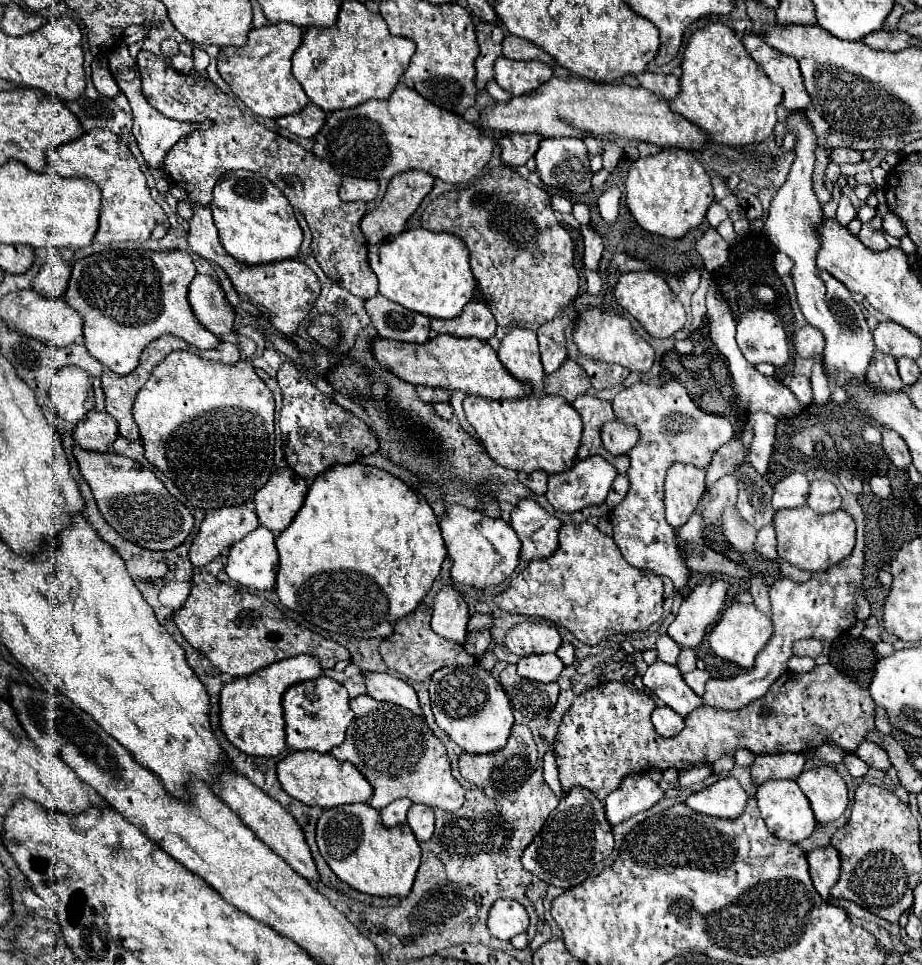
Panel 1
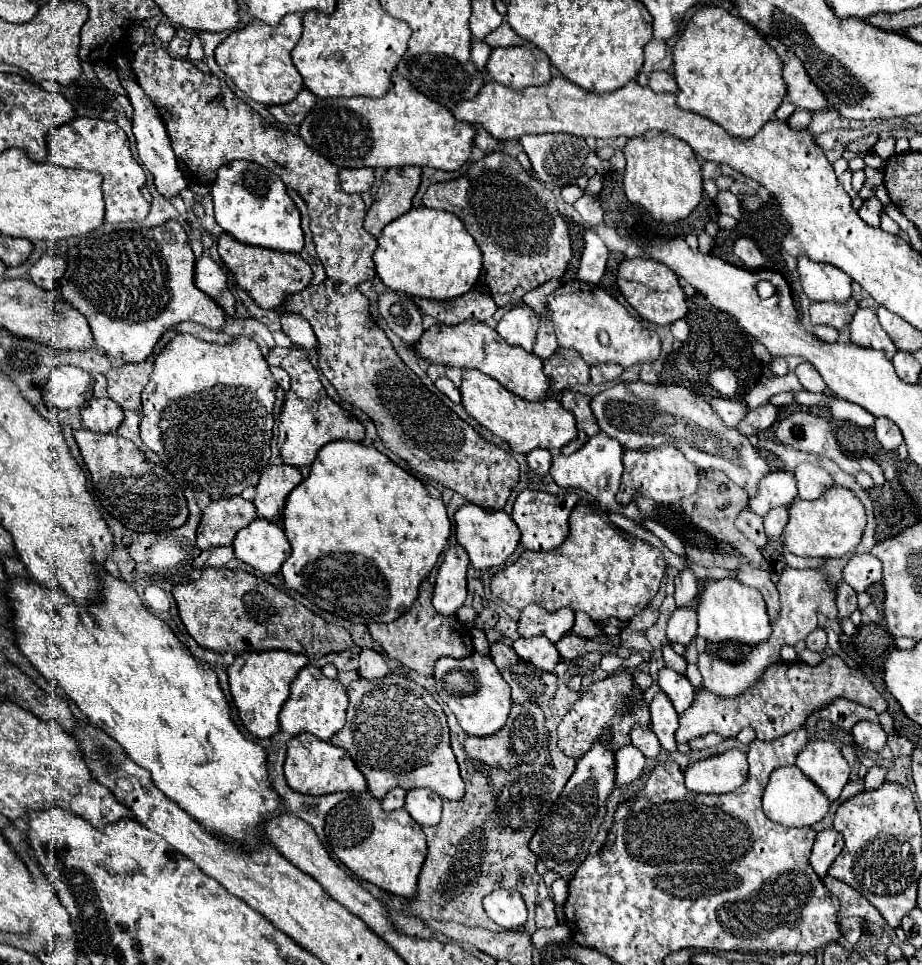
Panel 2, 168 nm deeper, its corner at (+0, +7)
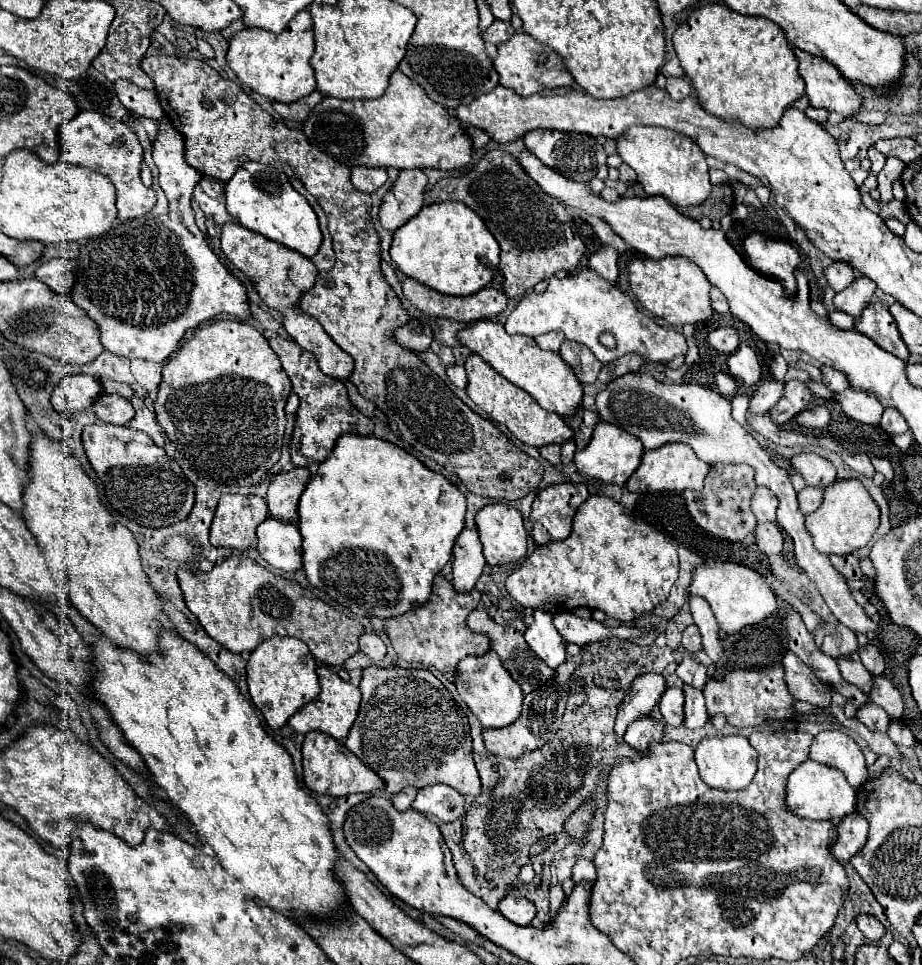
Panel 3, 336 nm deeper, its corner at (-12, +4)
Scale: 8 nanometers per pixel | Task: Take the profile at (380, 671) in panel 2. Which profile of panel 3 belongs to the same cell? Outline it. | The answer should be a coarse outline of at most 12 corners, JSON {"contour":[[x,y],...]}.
{"contour":[[376,633],[360,637],[360,649],[372,663],[386,657],[386,645]]}

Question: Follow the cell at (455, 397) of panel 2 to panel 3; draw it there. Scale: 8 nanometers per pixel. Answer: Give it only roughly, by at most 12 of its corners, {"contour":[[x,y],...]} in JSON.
{"contour":[[460,365],[448,367],[448,379],[466,389],[466,371]]}

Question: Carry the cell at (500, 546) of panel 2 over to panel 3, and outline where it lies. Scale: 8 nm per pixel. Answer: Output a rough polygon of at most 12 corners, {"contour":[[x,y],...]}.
{"contour":[[506,503],[476,515],[488,565],[526,555],[522,515]]}

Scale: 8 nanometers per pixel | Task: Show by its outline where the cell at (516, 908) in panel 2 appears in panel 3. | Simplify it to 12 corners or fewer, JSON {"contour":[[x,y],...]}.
{"contour":[[506,895],[498,911],[516,925],[530,925],[536,907],[524,895]]}

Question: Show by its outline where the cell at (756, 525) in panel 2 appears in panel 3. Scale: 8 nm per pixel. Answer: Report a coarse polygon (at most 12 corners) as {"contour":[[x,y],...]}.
{"contour":[[756,527],[758,549],[766,555],[780,553],[784,543],[780,527]]}

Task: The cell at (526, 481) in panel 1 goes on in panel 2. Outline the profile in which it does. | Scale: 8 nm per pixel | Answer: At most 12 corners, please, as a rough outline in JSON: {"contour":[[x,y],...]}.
{"contour":[[532,450],[530,468],[540,476],[548,474],[552,466],[550,450]]}

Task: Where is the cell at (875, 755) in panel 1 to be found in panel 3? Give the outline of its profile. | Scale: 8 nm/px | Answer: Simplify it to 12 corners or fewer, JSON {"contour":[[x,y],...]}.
{"contour":[[868,703],[856,717],[870,731],[888,733],[890,717],[878,705]]}

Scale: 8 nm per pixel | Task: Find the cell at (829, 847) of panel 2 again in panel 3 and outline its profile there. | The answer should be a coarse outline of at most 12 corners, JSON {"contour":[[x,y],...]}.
{"contour":[[858,813],[838,825],[830,853],[848,863],[866,843],[868,825]]}

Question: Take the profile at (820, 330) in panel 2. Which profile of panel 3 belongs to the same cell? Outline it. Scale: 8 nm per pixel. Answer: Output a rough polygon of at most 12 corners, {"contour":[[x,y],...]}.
{"contour":[[830,311],[828,319],[834,327],[848,331],[854,319],[846,313]]}

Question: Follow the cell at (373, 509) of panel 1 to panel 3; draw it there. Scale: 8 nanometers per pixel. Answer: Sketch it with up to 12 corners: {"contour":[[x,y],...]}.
{"contour":[[342,435],[300,497],[306,579],[358,617],[430,599],[444,475]]}

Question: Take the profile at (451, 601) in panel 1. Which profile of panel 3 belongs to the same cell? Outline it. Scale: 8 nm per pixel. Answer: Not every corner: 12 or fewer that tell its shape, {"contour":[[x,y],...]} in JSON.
{"contour":[[476,529],[452,551],[452,585],[470,593],[486,565]]}

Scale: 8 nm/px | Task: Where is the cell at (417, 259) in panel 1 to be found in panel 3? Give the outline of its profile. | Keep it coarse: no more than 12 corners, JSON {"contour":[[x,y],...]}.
{"contour":[[462,203],[422,207],[390,257],[444,295],[478,293],[500,247]]}

